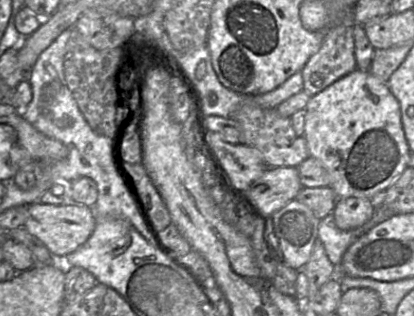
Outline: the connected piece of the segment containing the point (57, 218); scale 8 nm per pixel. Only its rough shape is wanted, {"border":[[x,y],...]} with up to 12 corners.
{"border":[[69,201],[31,204],[23,227],[55,258],[88,240],[97,215]]}

